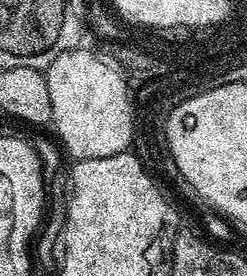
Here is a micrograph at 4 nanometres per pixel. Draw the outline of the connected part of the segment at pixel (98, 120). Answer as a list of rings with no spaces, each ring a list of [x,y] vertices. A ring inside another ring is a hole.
[[[86,49],[69,50],[56,56],[44,71],[48,96],[52,100],[52,126],[58,129],[71,159],[125,154],[134,141],[136,106],[132,101],[132,90],[130,94],[116,67],[109,66],[100,55]]]

